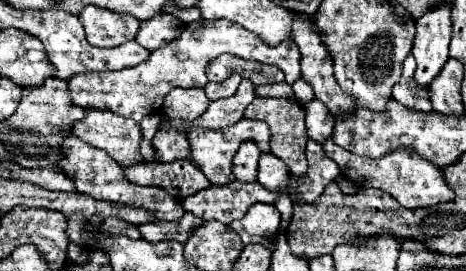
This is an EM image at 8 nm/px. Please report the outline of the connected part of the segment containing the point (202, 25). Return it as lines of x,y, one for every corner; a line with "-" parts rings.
218,19
218,21
192,21
186,25
184,33
170,41
166,47
152,51
150,59
122,71
106,71
106,73
80,73
72,77
70,95
78,107
94,107
94,109
112,109
116,115
130,117
140,121
146,115
156,115
162,111
162,101
174,87
204,87
206,85
206,65
222,55
230,53
242,59
254,59
260,63
276,65
284,71
286,81
294,83
300,77
300,51
292,39
282,41
278,47
266,45
258,35
246,31
242,25

